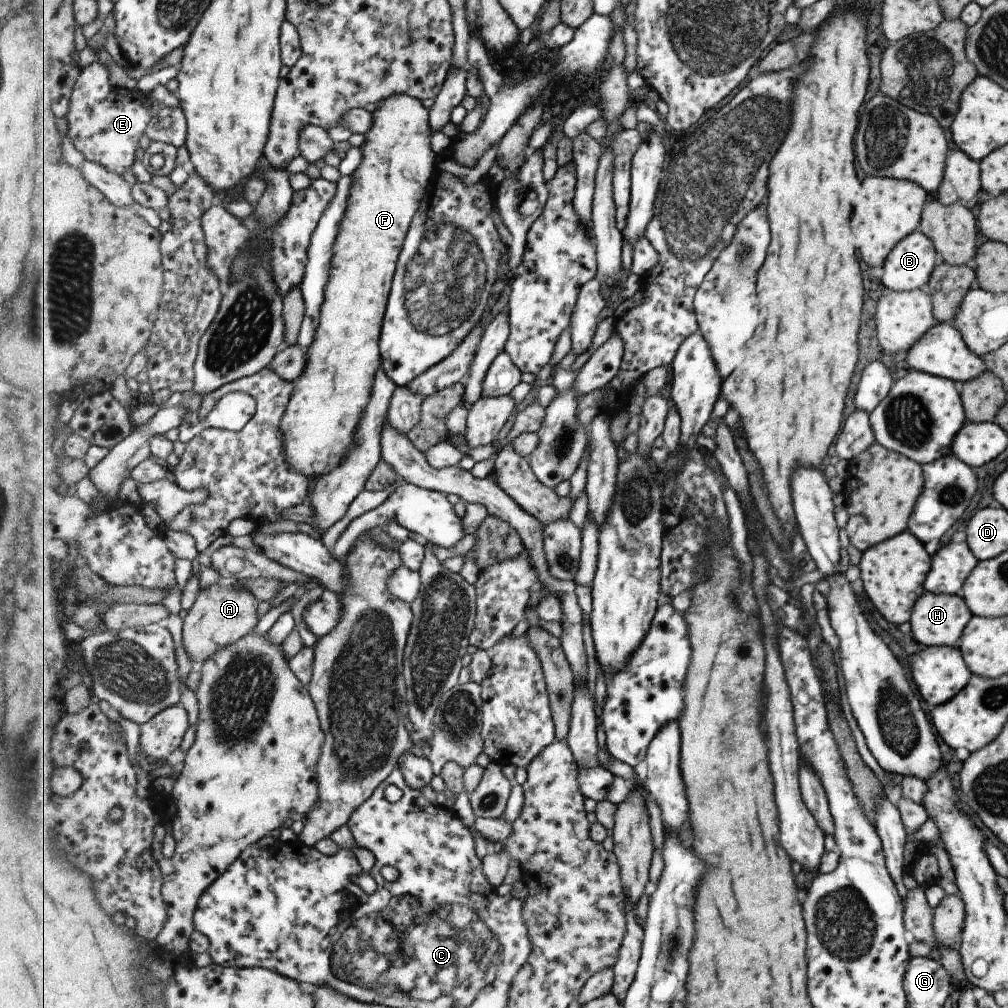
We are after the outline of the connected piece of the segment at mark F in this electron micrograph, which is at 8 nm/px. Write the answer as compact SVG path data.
M393 93L378 103L378 109L372 112L372 127L367 130L359 148L362 160L351 174L353 184L347 212L334 244L332 267L325 287L325 302L316 337L313 344L305 348L308 361L305 370L293 382L292 399L280 424L288 465L313 482L335 470L354 448L365 409L372 401L376 374L382 368L380 338L398 258L437 171L437 154L431 148L431 109L420 98L407 93Z

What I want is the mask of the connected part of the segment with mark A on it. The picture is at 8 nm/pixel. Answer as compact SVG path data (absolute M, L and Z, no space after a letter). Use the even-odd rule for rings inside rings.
M223 579L200 589L194 604L183 620L182 640L187 656L193 662L204 663L218 650L235 644L256 630L260 621L261 601L257 595L237 579Z

